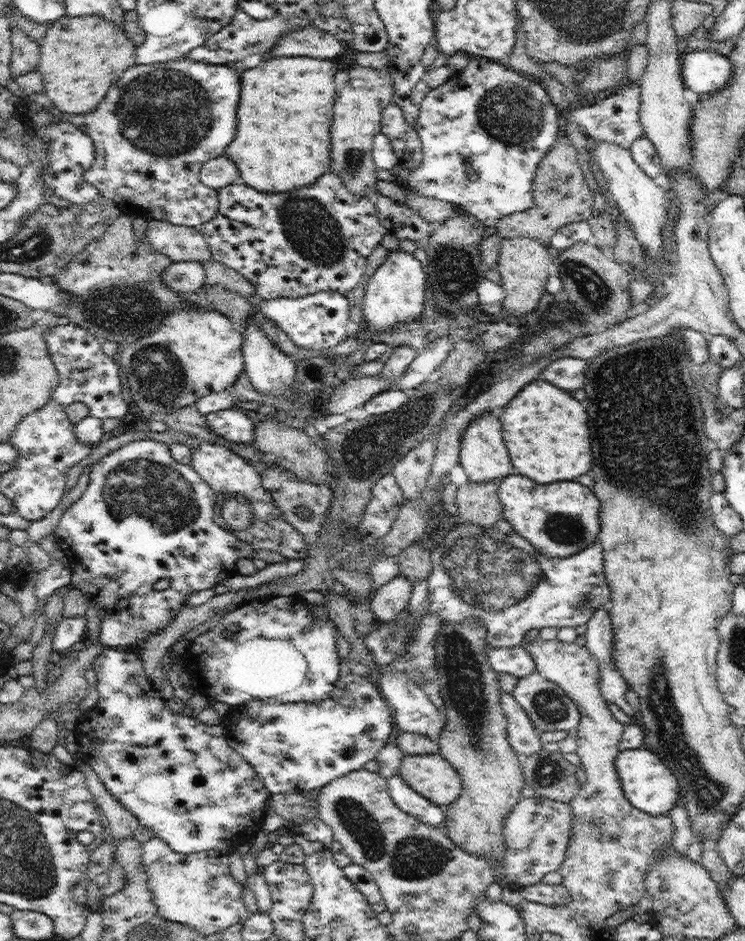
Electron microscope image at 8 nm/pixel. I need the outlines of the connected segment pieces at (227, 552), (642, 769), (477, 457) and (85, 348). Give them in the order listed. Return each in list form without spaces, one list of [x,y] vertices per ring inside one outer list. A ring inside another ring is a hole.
[[[139,439],[132,441],[127,445],[121,446],[116,451],[105,455],[100,461],[96,461],[88,466],[91,470],[89,477],[90,482],[84,494],[73,502],[62,515],[55,529],[55,534],[59,539],[62,551],[68,558],[69,568],[71,569],[71,585],[78,588],[82,594],[92,600],[92,605],[97,608],[104,609],[108,612],[107,616],[102,617],[101,631],[99,638],[101,643],[110,648],[125,648],[127,646],[141,646],[147,636],[160,632],[175,616],[178,611],[188,603],[188,596],[192,592],[200,592],[200,590],[208,590],[214,588],[220,580],[224,578],[232,578],[238,573],[238,560],[240,558],[248,558],[253,546],[245,540],[240,540],[235,532],[228,528],[221,528],[215,521],[214,511],[216,501],[214,500],[214,491],[210,485],[192,468],[192,465],[182,464],[178,462],[172,455],[169,446],[165,443],[151,440]],[[161,578],[168,579],[171,584],[171,591],[157,591],[154,589],[154,583]]]
[[[648,749],[619,750],[616,756],[616,773],[626,799],[642,812],[653,815],[667,814],[682,803],[680,784],[668,765],[662,763],[656,754]]]
[[[481,414],[473,418],[463,434],[458,457],[470,482],[488,482],[494,478],[504,478],[512,472],[510,456],[502,440],[502,426],[494,414]]]
[[[62,321],[45,332],[45,341],[59,372],[58,387],[54,389],[52,399],[64,406],[83,402],[88,406],[89,414],[100,419],[122,418],[128,412],[129,405],[122,398],[118,359],[102,351],[95,335],[74,323]]]

